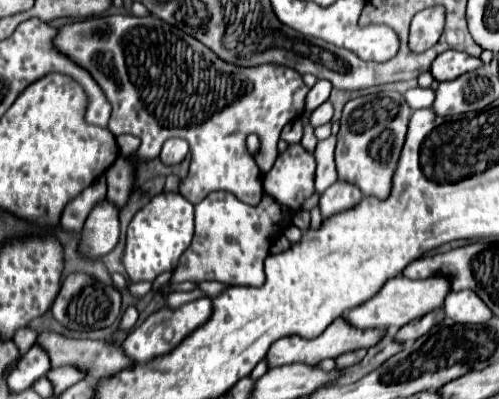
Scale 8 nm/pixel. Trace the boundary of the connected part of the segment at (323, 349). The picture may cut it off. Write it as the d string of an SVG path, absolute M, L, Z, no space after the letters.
M339 317L337 321L333 321L319 337L315 339L303 339L303 337L283 337L279 341L275 341L267 353L267 361L269 367L279 367L279 365L287 365L287 363L309 363L309 365L317 365L319 361L327 359L327 357L337 357L343 355L347 351L355 351L361 347L373 347L373 343L379 343L383 337L387 335L387 331L379 331L379 329L357 329L353 325L349 325L345 321L345 317Z

